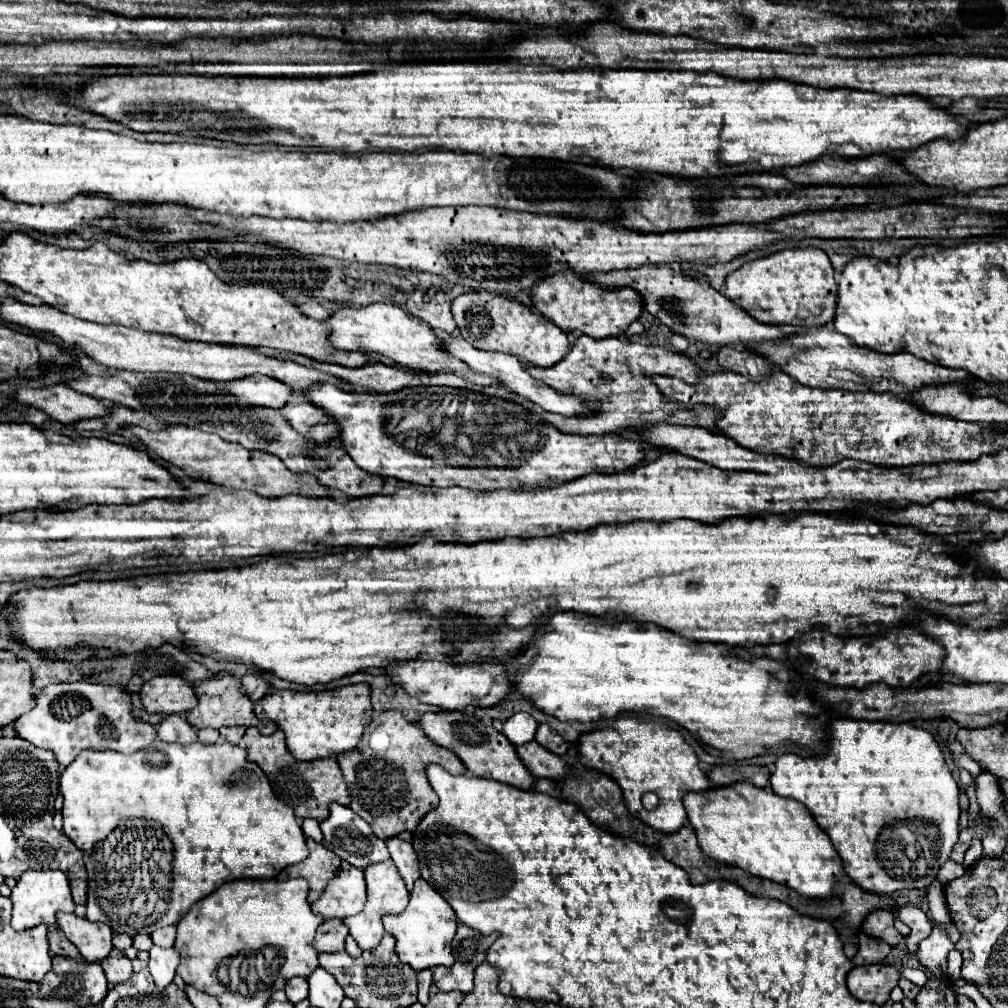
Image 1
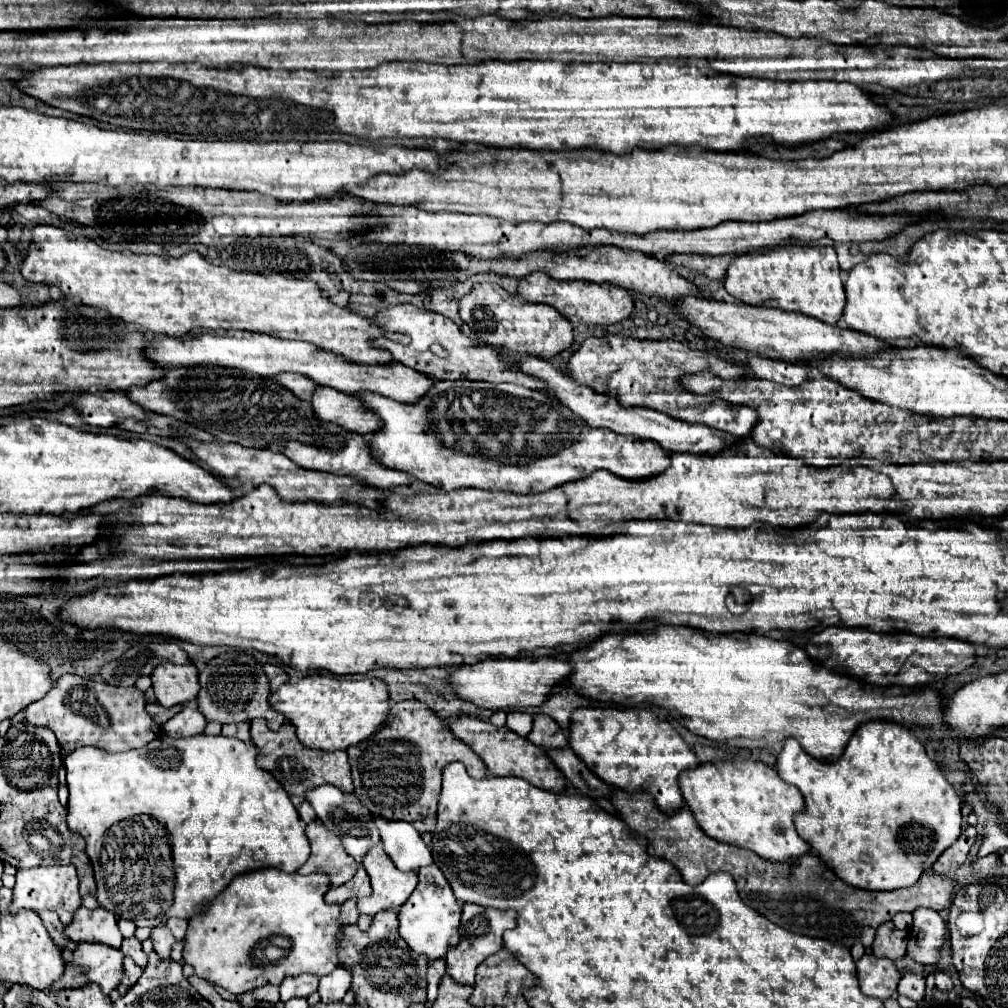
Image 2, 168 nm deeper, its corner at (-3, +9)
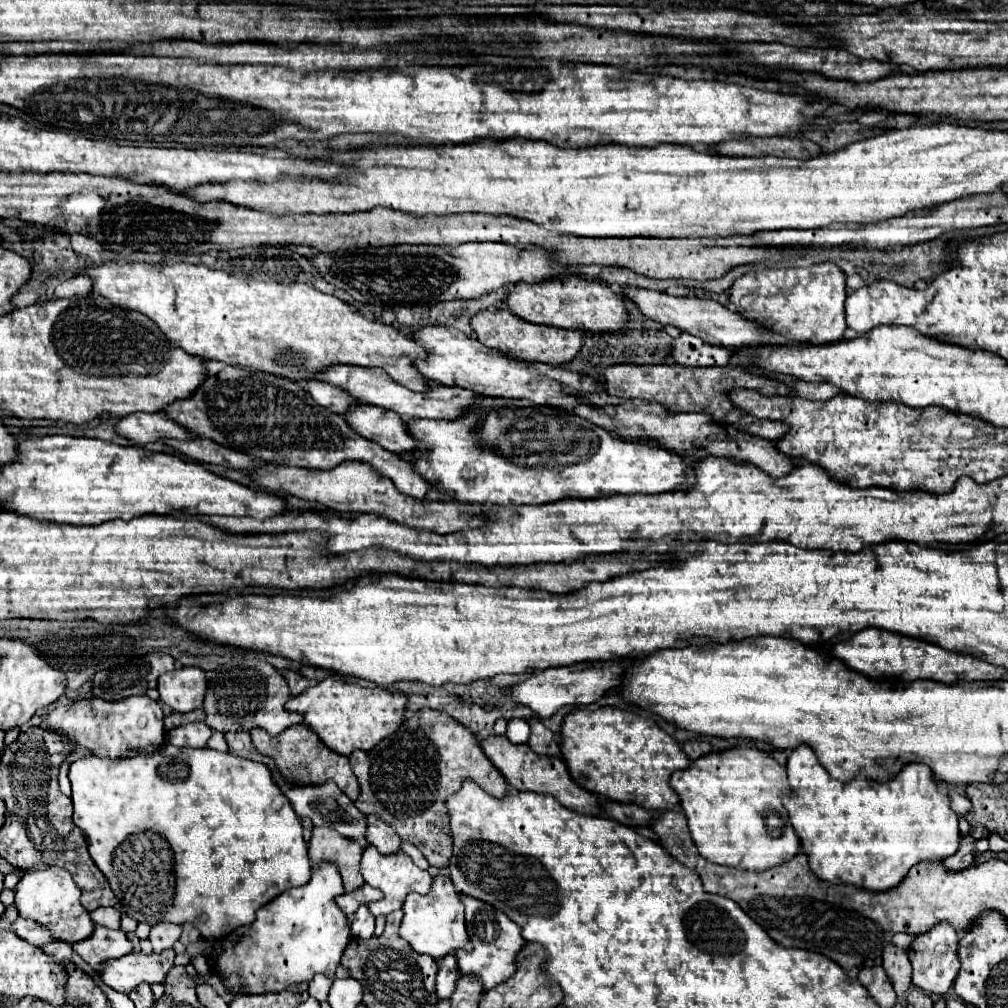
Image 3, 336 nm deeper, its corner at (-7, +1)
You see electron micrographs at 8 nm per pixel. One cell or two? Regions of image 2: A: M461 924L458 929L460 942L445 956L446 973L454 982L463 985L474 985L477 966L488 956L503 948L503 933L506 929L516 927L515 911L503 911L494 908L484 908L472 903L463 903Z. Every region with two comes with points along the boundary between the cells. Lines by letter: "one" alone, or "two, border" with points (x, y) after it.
A: one

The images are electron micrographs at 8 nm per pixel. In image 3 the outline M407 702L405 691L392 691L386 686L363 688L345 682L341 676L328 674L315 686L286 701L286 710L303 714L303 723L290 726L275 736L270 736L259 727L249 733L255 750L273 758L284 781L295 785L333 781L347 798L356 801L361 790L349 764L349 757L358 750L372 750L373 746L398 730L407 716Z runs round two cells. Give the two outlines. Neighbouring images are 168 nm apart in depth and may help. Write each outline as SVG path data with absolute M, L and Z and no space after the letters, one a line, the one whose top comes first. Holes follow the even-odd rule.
M328 674L299 696L290 697L285 708L290 712L303 714L303 723L308 725L326 746L342 756L350 757L358 750L372 750L373 746L398 730L407 716L407 702L408 695L405 691L392 691L386 686L363 688L358 684L345 682L341 676Z
M300 723L283 730L282 734L270 736L263 728L255 727L249 731L253 746L258 753L273 758L280 769L284 781L295 785L317 785L326 781L335 782L347 798L356 801L361 793L358 779L352 772L349 757L334 752L316 735L308 725Z

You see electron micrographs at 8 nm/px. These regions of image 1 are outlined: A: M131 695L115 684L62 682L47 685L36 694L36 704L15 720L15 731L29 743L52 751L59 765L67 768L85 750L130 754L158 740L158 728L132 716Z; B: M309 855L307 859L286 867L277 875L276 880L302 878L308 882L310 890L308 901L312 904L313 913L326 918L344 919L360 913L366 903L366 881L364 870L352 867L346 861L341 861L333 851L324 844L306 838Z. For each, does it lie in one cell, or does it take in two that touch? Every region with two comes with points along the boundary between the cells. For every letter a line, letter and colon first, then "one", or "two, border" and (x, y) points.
A: one
B: two, border (342, 862), (335, 876), (312, 904)

